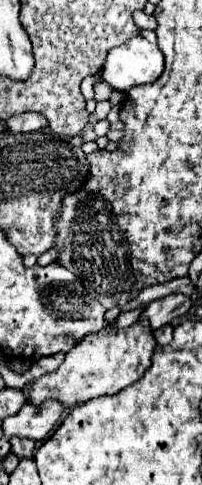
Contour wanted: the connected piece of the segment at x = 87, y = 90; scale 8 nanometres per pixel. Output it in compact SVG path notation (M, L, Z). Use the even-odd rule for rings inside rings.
M101 74L87 76L81 83L81 94L85 96L85 100L93 100L93 86L95 82L103 80Z

